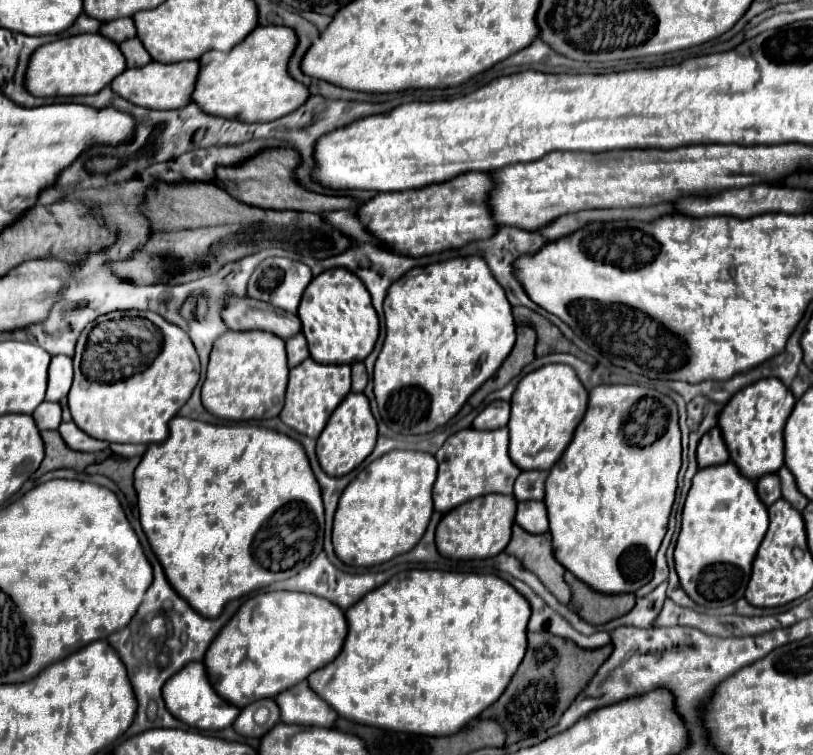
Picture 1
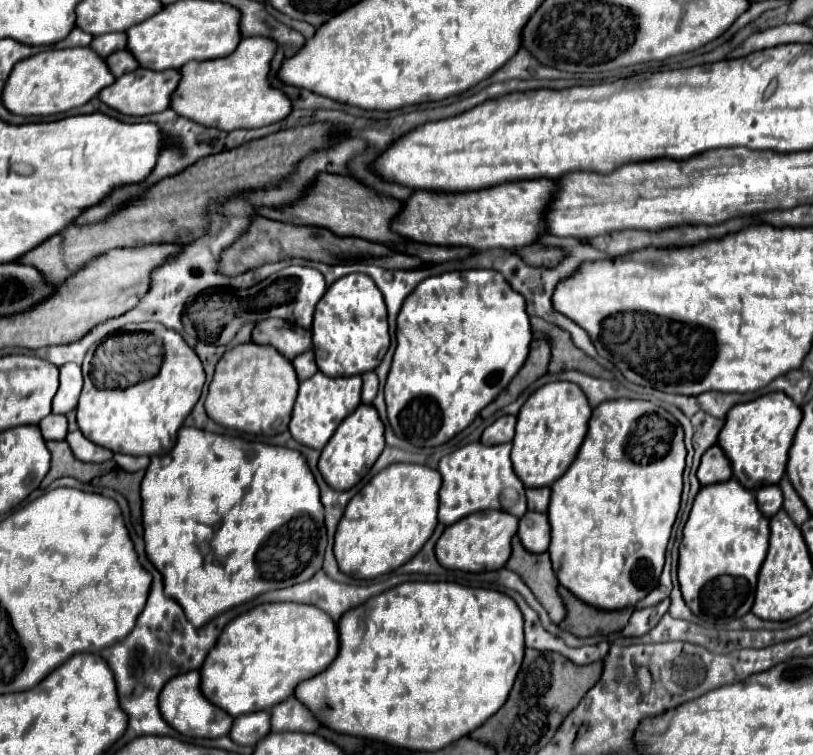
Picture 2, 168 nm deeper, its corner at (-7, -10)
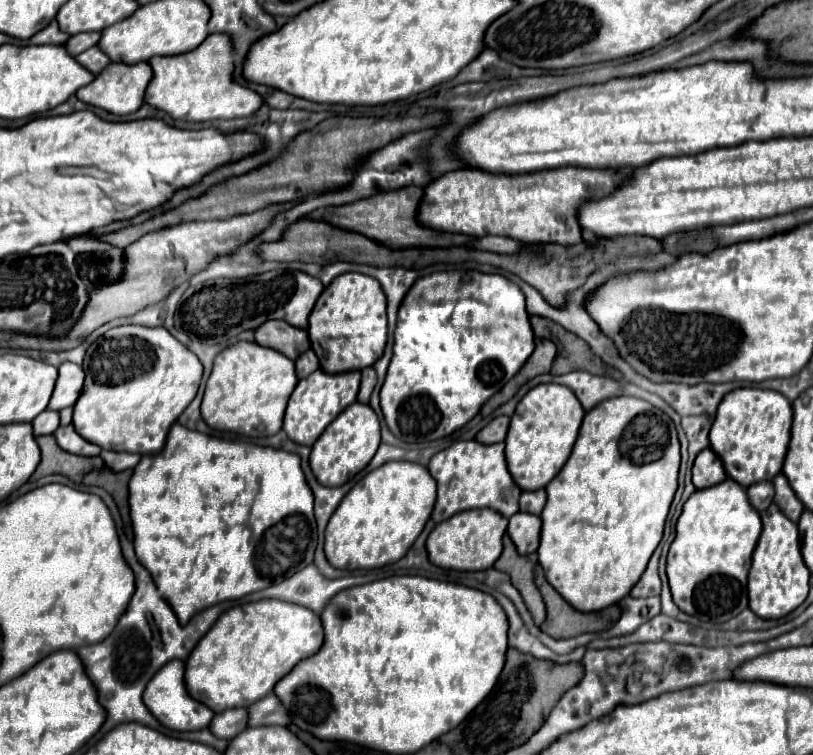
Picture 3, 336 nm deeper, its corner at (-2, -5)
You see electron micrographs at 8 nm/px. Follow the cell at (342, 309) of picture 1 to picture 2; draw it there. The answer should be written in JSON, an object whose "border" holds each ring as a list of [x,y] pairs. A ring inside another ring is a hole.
{"border":[[[352,273],[326,289],[314,311],[312,347],[318,369],[330,377],[362,375],[380,365],[390,347],[390,333],[384,299],[370,277]]]}

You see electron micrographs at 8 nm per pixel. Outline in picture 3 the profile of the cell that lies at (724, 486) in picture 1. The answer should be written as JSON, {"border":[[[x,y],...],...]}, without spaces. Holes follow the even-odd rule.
{"border":[[[727,478],[725,482],[697,490],[685,502],[683,512],[675,526],[675,540],[667,554],[667,578],[673,594],[673,602],[685,612],[701,622],[723,624],[735,618],[739,612],[747,608],[747,572],[751,566],[751,554],[757,546],[761,534],[761,518],[755,508],[751,508],[745,488],[735,484],[735,480]]]}

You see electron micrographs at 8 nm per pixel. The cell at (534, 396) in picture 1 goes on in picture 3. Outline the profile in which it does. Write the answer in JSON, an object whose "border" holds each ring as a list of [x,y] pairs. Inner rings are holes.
{"border":[[[539,384],[523,396],[511,416],[505,440],[507,470],[521,490],[541,490],[559,474],[577,440],[583,416],[585,410],[579,400],[561,384]]]}

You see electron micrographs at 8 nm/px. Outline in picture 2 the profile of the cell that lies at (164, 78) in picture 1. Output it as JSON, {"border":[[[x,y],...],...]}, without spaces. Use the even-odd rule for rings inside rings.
{"border":[[[136,69],[132,73],[126,73],[124,77],[116,79],[116,83],[112,83],[108,89],[100,91],[100,99],[114,107],[120,113],[126,115],[152,115],[152,113],[162,113],[166,109],[170,109],[172,105],[172,95],[180,83],[182,75],[176,69],[168,69],[168,71],[152,71],[152,69]]]}

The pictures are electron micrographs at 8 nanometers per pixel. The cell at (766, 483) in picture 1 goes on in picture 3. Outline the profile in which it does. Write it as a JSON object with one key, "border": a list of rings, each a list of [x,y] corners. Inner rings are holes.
{"border":[[[759,482],[759,484],[753,484],[751,488],[747,488],[747,496],[749,496],[749,502],[755,510],[765,510],[771,502],[773,502],[773,484],[771,482]]]}

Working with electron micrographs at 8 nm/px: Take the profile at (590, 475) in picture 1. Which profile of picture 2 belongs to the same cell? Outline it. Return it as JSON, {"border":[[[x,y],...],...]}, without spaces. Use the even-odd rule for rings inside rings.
{"border":[[[610,399],[610,401],[604,401],[604,403],[600,403],[596,409],[594,409],[594,413],[592,413],[592,419],[590,419],[590,429],[588,429],[588,433],[586,433],[586,439],[584,439],[584,443],[582,443],[582,447],[580,447],[580,451],[578,451],[578,455],[576,455],[576,459],[574,459],[574,463],[568,467],[568,471],[552,485],[552,499],[550,499],[550,509],[548,509],[548,519],[550,519],[550,527],[554,527],[554,537],[552,537],[552,541],[550,541],[550,547],[552,547],[552,565],[554,565],[554,569],[556,569],[556,575],[558,575],[558,581],[560,581],[560,585],[564,585],[566,589],[570,589],[572,593],[576,593],[576,597],[580,597],[584,603],[588,603],[588,605],[592,605],[592,607],[598,607],[598,609],[606,609],[606,611],[614,611],[614,609],[624,609],[624,607],[634,607],[640,599],[644,599],[654,587],[656,587],[656,583],[658,583],[658,577],[660,577],[660,573],[662,573],[662,567],[664,567],[664,553],[666,553],[666,545],[668,545],[668,541],[670,541],[670,531],[672,531],[672,525],[674,525],[674,521],[676,521],[676,515],[678,515],[678,509],[680,509],[680,495],[682,495],[682,473],[684,473],[684,467],[686,467],[686,447],[684,447],[684,431],[682,431],[682,425],[680,423],[676,423],[676,419],[670,415],[670,413],[666,413],[666,411],[662,411],[660,407],[656,407],[654,403],[650,403],[650,401],[642,401],[642,399]],[[638,411],[656,411],[656,413],[648,413],[648,415],[644,415],[644,417],[640,417],[638,419]],[[626,443],[630,443],[628,445],[628,453],[632,453],[630,457],[634,457],[634,461],[640,461],[640,463],[648,463],[648,465],[640,465],[640,463],[634,463],[630,457],[628,457],[628,453],[626,453]]]}

